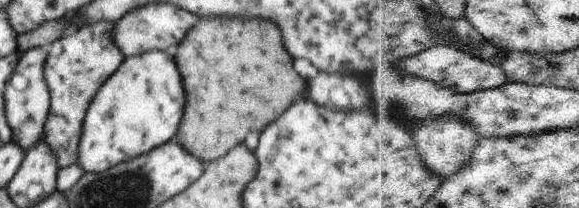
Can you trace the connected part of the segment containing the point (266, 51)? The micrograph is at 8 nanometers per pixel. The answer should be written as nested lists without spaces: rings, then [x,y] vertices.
[[[202,17],[178,45],[176,63],[188,93],[188,113],[178,129],[178,141],[204,161],[220,159],[236,143],[244,141],[250,131],[260,131],[272,123],[288,105],[292,105],[296,97],[300,97],[306,87],[304,79],[292,69],[292,57],[282,43],[280,27],[260,17]]]

